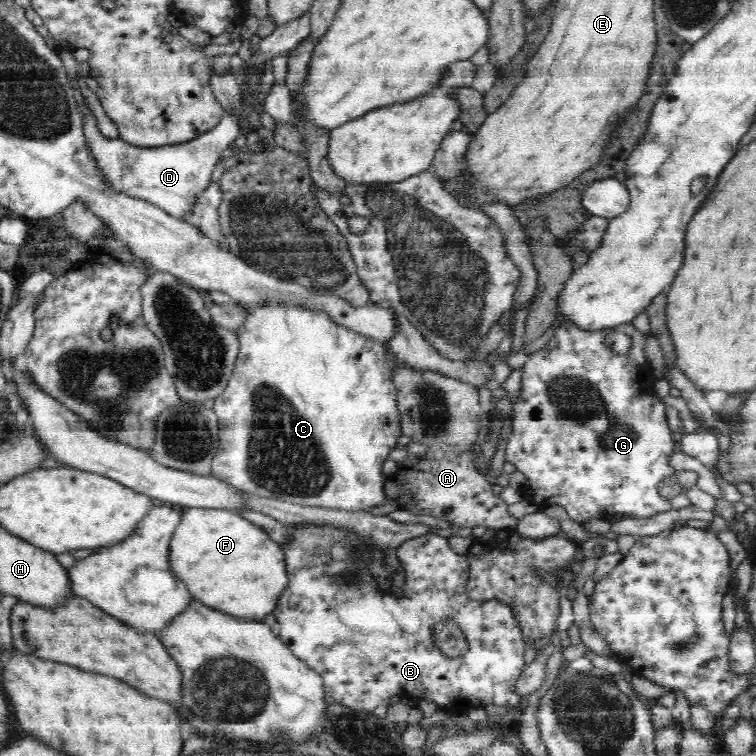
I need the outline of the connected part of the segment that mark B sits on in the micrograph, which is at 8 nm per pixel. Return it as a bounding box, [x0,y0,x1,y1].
[273,524,526,715]

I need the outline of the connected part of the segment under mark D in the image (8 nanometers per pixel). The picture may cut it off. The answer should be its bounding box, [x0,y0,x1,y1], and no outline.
[82,110,241,220]

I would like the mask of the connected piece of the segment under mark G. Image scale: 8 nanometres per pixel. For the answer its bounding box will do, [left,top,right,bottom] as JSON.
[505,320,691,524]

